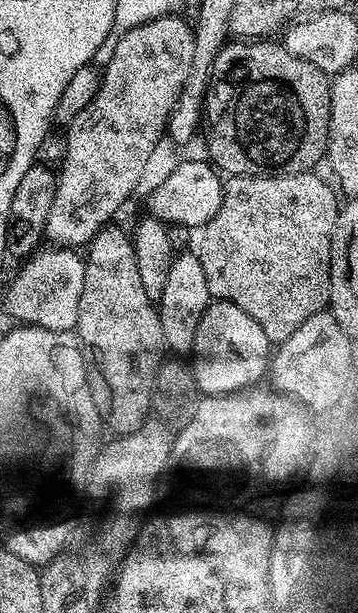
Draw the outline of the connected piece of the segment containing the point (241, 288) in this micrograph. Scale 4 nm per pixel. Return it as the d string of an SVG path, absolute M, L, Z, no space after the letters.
M304 171L294 175L235 175L225 183L225 196L223 205L219 205L219 213L211 217L203 225L192 228L187 240L188 250L195 257L199 257L199 265L203 265L203 273L207 276L207 289L214 300L223 303L234 303L247 313L267 333L270 344L276 345L287 341L307 317L315 317L315 313L326 310L329 306L329 262L331 261L332 235L336 228L336 221L339 212L339 203L337 205L338 192L332 186L328 187L323 180L313 171Z

